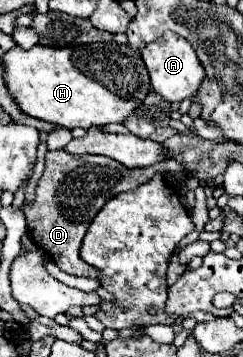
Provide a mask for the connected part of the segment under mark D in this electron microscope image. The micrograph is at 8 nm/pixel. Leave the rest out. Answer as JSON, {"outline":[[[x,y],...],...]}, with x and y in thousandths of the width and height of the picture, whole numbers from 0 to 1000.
{"outline":[[[263,417],[189,429],[189,479],[165,496],[140,541],[140,563],[91,574],[91,591],[115,619],[115,653],[132,675],[272,765],[313,776],[412,776],[403,754],[337,737],[329,686],[337,669],[420,585],[420,574],[486,541],[560,529],[584,513],[617,507],[642,485],[708,485],[733,496],[765,496],[749,462],[716,445],[667,451],[650,462],[617,462],[601,473],[519,473],[502,457],[428,440],[428,434],[288,434]]]}

